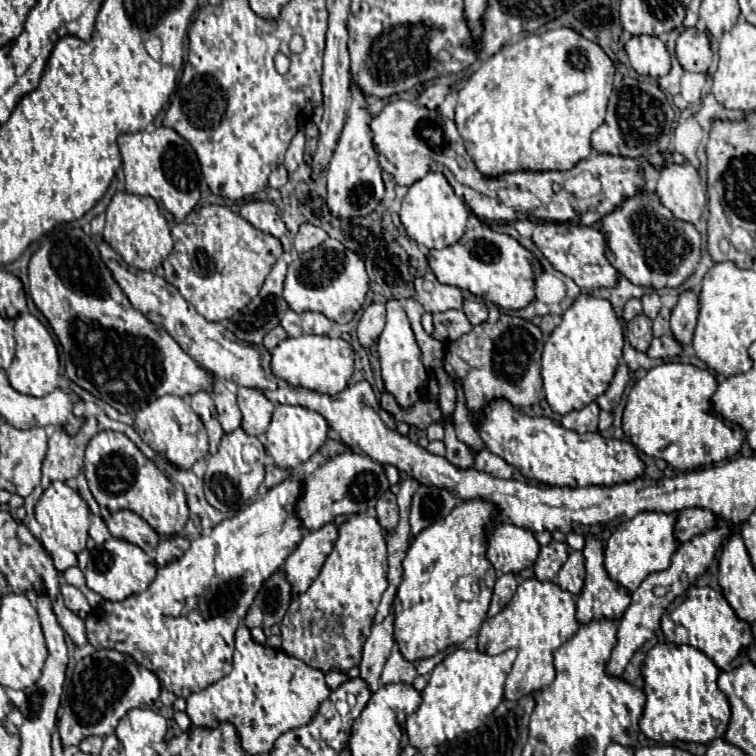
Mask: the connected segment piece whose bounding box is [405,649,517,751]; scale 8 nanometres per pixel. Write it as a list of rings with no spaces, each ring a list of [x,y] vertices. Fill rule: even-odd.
[[[455,649],[451,655],[447,655],[437,665],[437,669],[433,669],[427,687],[421,691],[419,709],[405,721],[409,745],[421,751],[481,727],[487,721],[489,713],[493,713],[493,709],[497,709],[497,705],[503,701],[505,679],[515,661],[515,655],[515,649],[509,649],[495,657],[465,649]]]

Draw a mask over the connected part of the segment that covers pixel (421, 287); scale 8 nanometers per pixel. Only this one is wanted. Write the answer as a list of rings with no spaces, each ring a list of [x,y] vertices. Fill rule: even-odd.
[[[431,271],[425,273],[423,277],[415,277],[415,295],[427,313],[461,309],[463,305],[461,291],[453,285],[439,283]]]

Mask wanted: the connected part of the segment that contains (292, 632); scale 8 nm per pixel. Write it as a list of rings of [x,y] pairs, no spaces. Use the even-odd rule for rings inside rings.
[[[351,515],[349,521],[339,525],[339,539],[319,577],[305,593],[291,601],[281,621],[283,651],[323,673],[347,671],[359,665],[363,643],[371,633],[373,617],[385,589],[387,545],[383,529],[369,515]]]

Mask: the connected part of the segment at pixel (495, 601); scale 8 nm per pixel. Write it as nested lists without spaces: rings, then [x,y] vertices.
[[[505,573],[505,575],[501,575],[497,579],[497,583],[493,587],[493,599],[491,599],[491,607],[489,607],[489,617],[499,613],[509,603],[509,597],[513,597],[515,589],[517,589],[517,575],[515,573]]]

